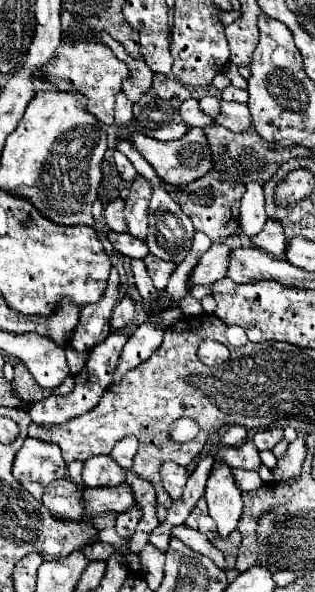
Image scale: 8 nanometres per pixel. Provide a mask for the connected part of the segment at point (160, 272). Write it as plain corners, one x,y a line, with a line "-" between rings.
147,254
147,256
143,258
143,262
145,262
145,266
147,266
147,272
149,272
155,288
157,288
157,290
165,290
165,286
167,286
167,282
169,282
169,276
171,276
171,272
175,270
175,264
173,264
173,262
165,262
165,260
161,260
161,258
155,258
153,254

